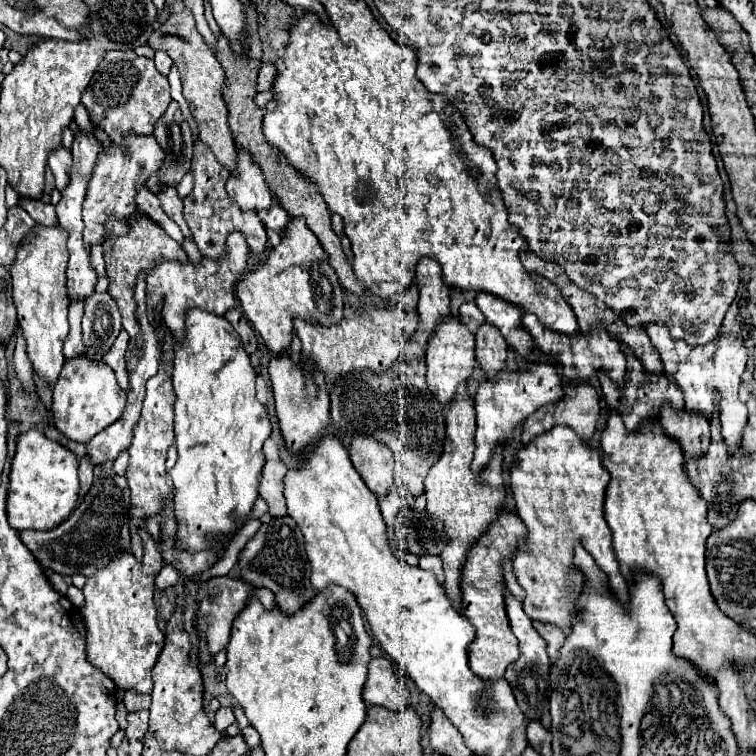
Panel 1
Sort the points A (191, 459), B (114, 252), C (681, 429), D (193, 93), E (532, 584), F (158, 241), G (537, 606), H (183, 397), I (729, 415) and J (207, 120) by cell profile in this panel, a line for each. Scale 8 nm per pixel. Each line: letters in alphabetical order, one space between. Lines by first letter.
A H
B F
C
D J
E G
I

